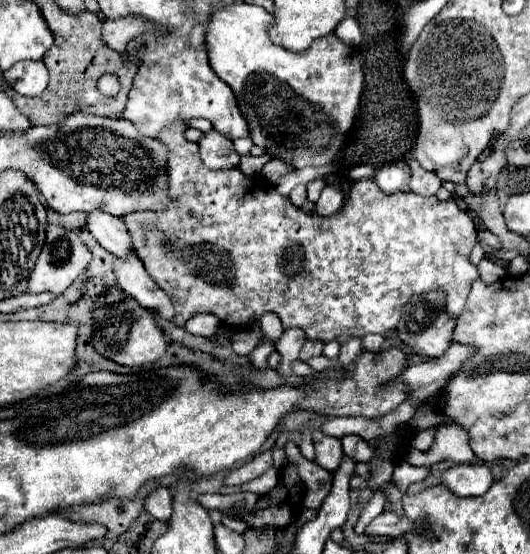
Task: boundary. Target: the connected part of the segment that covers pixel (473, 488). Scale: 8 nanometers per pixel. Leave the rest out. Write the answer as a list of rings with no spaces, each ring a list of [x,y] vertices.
[[[484,463],[454,465],[442,475],[442,485],[446,485],[458,497],[484,495],[492,483],[494,483],[492,473]]]

